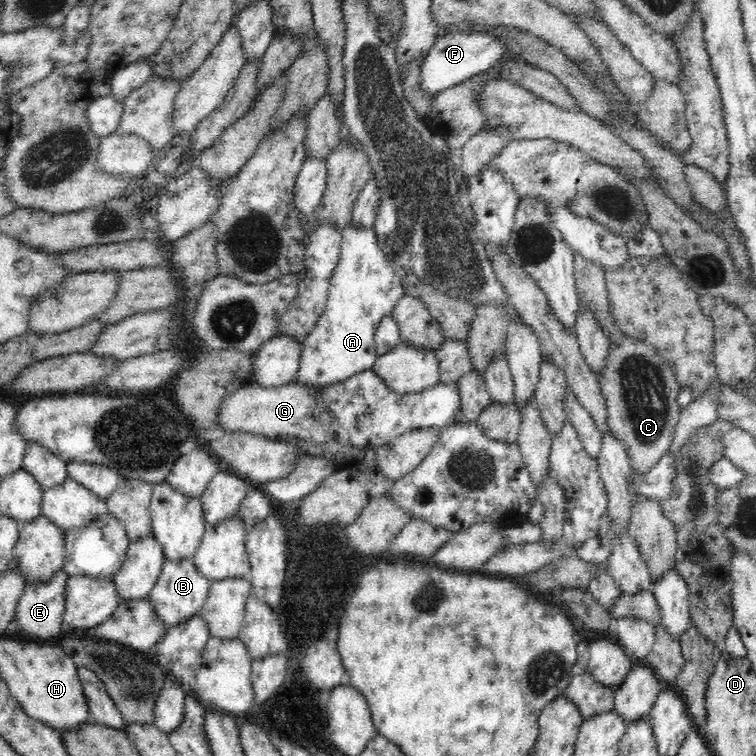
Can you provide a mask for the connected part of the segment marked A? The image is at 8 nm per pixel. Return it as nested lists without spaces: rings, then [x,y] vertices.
[[[350,221],[341,230],[341,235],[338,266],[336,266],[330,281],[324,312],[315,322],[314,328],[310,330],[302,346],[297,380],[310,385],[324,386],[341,383],[354,374],[371,370],[377,359],[375,332],[378,323],[386,316],[386,313],[393,312],[396,303],[405,294],[401,285],[402,278],[396,275],[386,253],[380,249],[374,227],[366,228]]]

